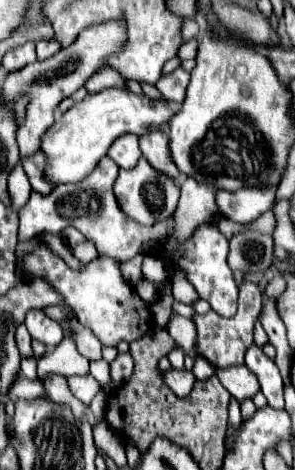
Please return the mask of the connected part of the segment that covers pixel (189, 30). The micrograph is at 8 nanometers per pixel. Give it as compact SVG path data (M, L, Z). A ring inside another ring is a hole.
M184 19L182 24L182 44L187 43L190 39L196 38L199 33L199 26L193 19Z

